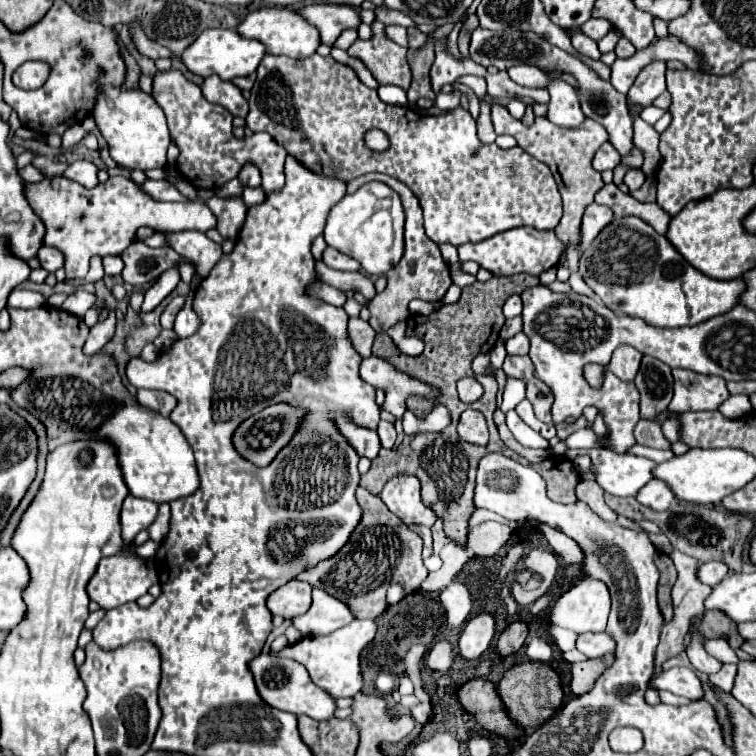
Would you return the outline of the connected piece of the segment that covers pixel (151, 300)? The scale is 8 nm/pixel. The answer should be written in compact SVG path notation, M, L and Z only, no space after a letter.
M169 270L169 272L163 272L155 284L145 292L145 300L143 300L143 306L141 306L141 312L151 312L155 310L163 298L167 298L175 286L179 284L181 276L179 276L179 270Z

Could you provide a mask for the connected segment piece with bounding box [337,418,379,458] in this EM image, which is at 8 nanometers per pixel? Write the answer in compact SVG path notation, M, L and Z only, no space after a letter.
M337 418L337 426L341 430L341 434L357 448L359 456L367 456L367 458L375 458L379 452L379 436L373 430L361 428L357 424L353 424L349 418Z

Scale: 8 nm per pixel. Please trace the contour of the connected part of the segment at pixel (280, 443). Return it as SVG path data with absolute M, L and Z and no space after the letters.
M289 404L269 406L263 412L259 412L259 414L251 416L249 420L245 420L237 428L237 432L233 436L233 444L235 444L237 452L243 458L251 460L257 466L267 466L277 456L277 452L287 444L287 440L291 440L291 436L297 430L297 424L301 422L301 418L303 418L303 412L293 408L293 406L289 406Z

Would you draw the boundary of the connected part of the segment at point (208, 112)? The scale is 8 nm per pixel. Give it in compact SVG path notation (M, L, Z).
M171 68L165 72L157 72L153 76L153 98L163 108L171 130L171 140L179 148L177 168L195 188L213 190L217 186L223 186L225 182L237 178L239 170L247 162L259 168L263 176L265 194L277 192L285 186L285 174L283 174L283 164L287 158L285 148L277 146L275 140L265 132L251 134L245 138L235 138L231 132L233 115L223 106L205 100L201 88L191 80L187 80L181 70Z

